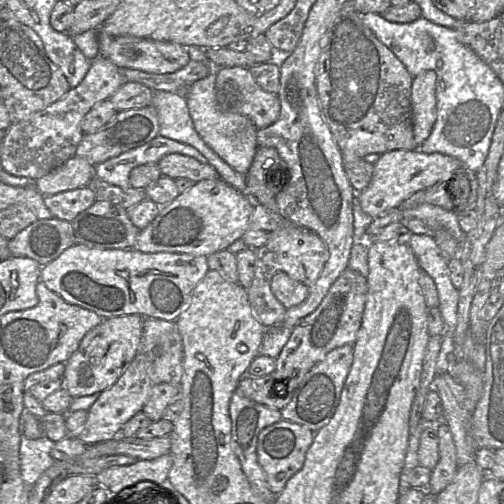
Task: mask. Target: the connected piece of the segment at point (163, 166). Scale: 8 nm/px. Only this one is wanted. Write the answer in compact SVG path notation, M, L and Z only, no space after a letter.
M178 153L165 155L157 164L162 175L172 179L187 178L198 182L220 178L219 173L211 164L201 163L195 158Z

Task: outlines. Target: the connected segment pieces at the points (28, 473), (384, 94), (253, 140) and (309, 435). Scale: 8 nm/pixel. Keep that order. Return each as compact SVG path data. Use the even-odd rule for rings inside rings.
M23 409L19 419L20 435L20 471L27 487L32 487L41 475L54 463L50 452L55 442L43 435L38 439L29 439L25 435L25 416Z
M347 3L338 13L336 20L324 38L321 40L321 54L316 68L316 83L321 102L323 117L330 128L333 137L341 151L344 163L353 162L364 158L371 153L383 154L391 150L415 150L418 146L413 136L412 107L411 107L411 86L413 77L407 71L403 63L396 55L387 48L367 27L361 19L360 13L353 7L352 3Z
M188 46L190 58L203 62L208 68L208 74L195 81L184 93L189 113L197 133L204 142L230 167L244 175L248 172L257 151L258 129L246 116L217 109L215 81L219 67L206 57L204 49L208 48Z
M281 419L265 427L258 435L257 456L270 489L280 494L288 480L304 465L306 452L313 442L315 432L301 424Z

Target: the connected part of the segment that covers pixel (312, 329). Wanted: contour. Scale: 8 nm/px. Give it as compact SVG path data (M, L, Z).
M347 267L331 285L318 307L293 327L287 343L276 358L276 367L270 373L274 382L284 384L284 394L291 394L305 374L331 350L346 344L353 345L361 325L366 294L366 277Z

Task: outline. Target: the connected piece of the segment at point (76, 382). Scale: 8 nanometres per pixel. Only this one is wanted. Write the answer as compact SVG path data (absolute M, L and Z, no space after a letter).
M140 315L103 319L83 337L77 350L65 362L62 388L75 398L100 394L114 385L139 353L143 322L144 317Z

